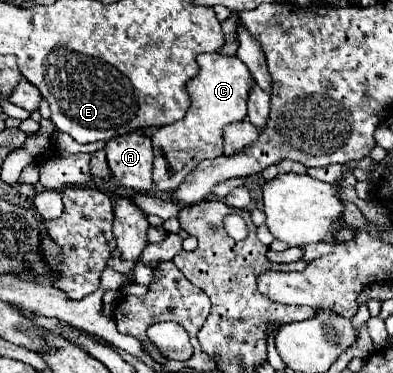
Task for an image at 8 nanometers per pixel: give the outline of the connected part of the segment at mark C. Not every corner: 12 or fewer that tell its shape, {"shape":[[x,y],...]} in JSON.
{"shape":[[199,54],[185,118],[157,128],[155,190],[171,194],[247,116],[251,72]]}

